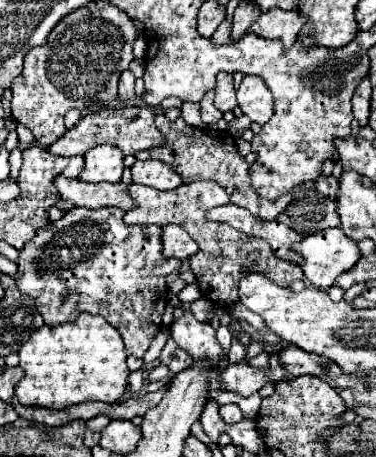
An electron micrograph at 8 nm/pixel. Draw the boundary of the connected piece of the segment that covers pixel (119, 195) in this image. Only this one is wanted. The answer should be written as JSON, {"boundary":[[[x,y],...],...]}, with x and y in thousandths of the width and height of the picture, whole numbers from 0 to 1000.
{"boundary":[[[173,385],[146,389],[146,411],[162,438],[189,442],[194,451],[226,455],[279,455],[306,451],[322,460],[348,460],[359,438],[338,425],[338,403],[231,403],[215,394],[189,394]]]}

